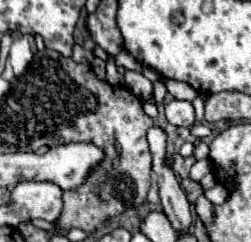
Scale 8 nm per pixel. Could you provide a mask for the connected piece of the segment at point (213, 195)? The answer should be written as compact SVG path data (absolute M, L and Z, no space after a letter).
M217 184L217 186L213 186L213 188L209 188L209 190L203 190L203 196L211 202L211 204L223 204L225 200L227 200L227 190L221 186L221 184Z

